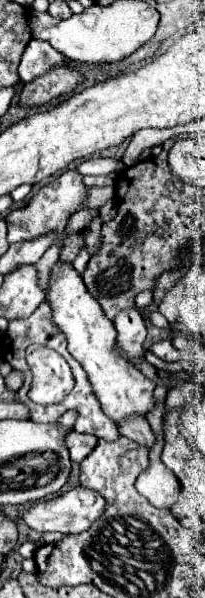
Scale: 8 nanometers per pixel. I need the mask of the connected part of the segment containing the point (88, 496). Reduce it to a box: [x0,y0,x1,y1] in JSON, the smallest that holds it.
[24,486,106,534]

